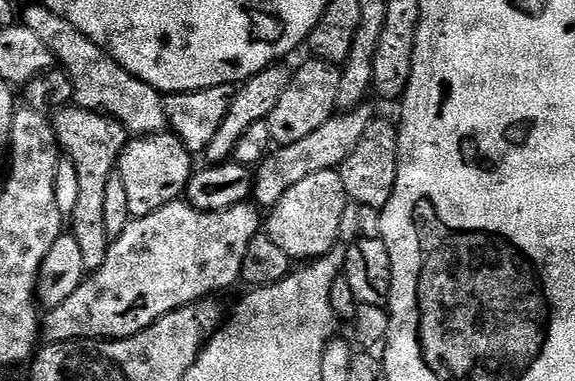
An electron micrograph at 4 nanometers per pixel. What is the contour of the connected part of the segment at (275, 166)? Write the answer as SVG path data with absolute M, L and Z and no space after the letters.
M361 104L352 110L337 112L332 115L322 128L310 132L306 140L298 140L295 144L279 147L271 156L264 159L259 166L255 167L252 180L252 198L255 205L260 208L271 208L286 196L294 184L306 180L314 172L326 172L337 169L344 163L346 156L354 152L354 148L366 136L366 128L374 121L374 114L368 104Z

